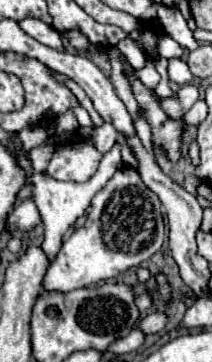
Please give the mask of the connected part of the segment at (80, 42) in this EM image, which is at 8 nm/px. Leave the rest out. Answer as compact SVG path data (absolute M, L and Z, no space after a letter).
M70 30L70 32L66 32L66 36L68 36L70 44L72 44L76 50L82 50L82 52L86 52L86 50L88 50L88 46L90 46L88 38L86 38L84 34L80 34L78 30Z

